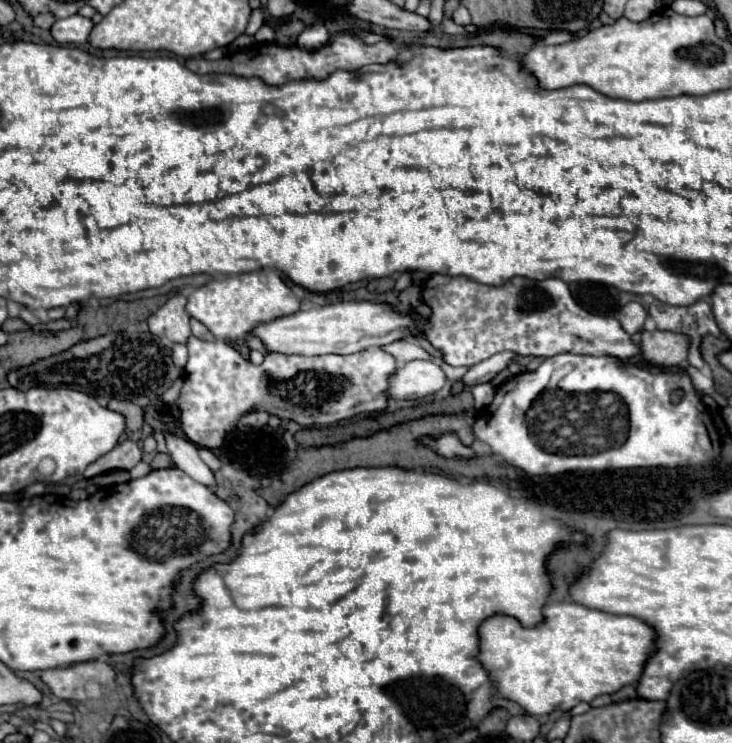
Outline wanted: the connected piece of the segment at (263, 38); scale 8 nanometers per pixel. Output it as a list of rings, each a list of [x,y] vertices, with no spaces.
[[[262,25],[260,31],[254,35],[254,39],[260,43],[272,43],[274,37],[276,37],[276,27],[272,27],[272,25]]]

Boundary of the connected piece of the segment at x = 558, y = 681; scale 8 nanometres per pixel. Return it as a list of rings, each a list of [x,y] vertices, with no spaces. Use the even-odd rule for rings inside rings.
[[[549,600],[544,607],[544,621],[538,627],[524,629],[514,617],[494,615],[480,627],[478,659],[488,669],[498,691],[522,705],[530,715],[548,715],[552,711],[570,711],[578,703],[590,703],[600,695],[614,695],[626,685],[640,681],[644,661],[656,649],[656,631],[632,615],[612,615],[598,609],[588,609],[568,600]]]

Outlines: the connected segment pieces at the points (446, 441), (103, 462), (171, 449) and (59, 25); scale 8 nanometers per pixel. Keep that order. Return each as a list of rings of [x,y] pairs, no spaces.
[[[448,433],[448,435],[442,435],[438,441],[432,441],[428,437],[422,439],[422,443],[428,443],[434,451],[438,451],[440,455],[444,457],[474,457],[474,449],[470,447],[464,447],[458,437],[454,433]]]
[[[126,439],[124,443],[118,443],[110,453],[106,453],[104,457],[100,457],[96,463],[92,463],[84,471],[84,477],[90,479],[90,477],[102,475],[106,471],[114,471],[114,469],[126,469],[126,471],[130,471],[140,459],[142,459],[142,449],[138,447],[138,443]]]
[[[164,435],[164,437],[166,437],[166,445],[168,445],[168,455],[172,457],[172,461],[178,469],[188,473],[192,479],[196,479],[202,485],[208,485],[208,487],[216,485],[214,471],[200,459],[194,443],[190,443],[188,439],[176,437],[176,435]]]
[[[72,15],[66,19],[56,19],[50,33],[60,45],[84,45],[92,31],[92,21],[80,15]]]

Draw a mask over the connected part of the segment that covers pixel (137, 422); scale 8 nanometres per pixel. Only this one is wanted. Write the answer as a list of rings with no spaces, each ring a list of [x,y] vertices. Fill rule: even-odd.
[[[112,399],[108,403],[108,407],[126,417],[126,429],[128,429],[130,439],[138,439],[138,435],[132,435],[132,433],[138,433],[144,425],[144,407],[132,403],[132,401],[118,401],[118,399]]]

